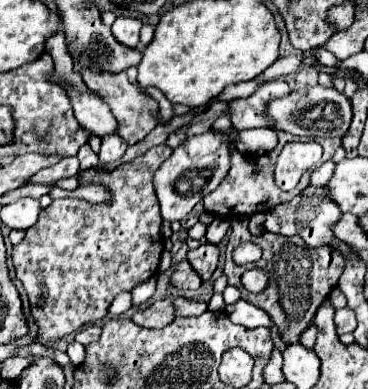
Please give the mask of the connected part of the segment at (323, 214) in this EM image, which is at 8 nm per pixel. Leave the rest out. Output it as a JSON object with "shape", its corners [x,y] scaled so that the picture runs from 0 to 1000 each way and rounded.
{"shape":[[[834,481],[818,501],[796,506],[780,522],[764,522],[753,532],[742,532],[736,542],[726,542],[726,568],[720,568],[720,594],[731,599],[753,599],[753,604],[813,604],[823,609],[823,620],[834,630],[916,630],[916,640],[927,640],[927,650],[938,661],[954,656],[954,635],[938,630],[932,620],[910,620],[905,609],[905,578],[916,573],[916,558],[927,558],[927,542],[916,537],[916,527],[905,527],[889,506],[883,506],[883,481]]]}

